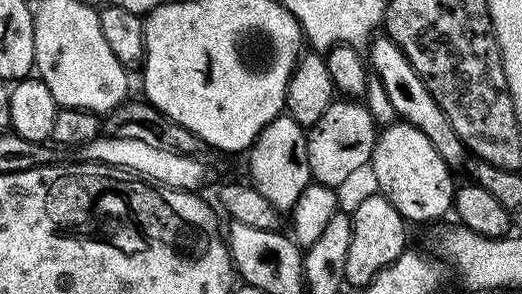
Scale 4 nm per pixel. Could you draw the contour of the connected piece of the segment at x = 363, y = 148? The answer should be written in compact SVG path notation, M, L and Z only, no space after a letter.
M336 98L330 106L326 106L326 114L318 118L312 127L307 129L308 141L306 142L306 155L310 158L310 170L315 183L327 188L339 189L340 184L344 184L355 172L360 172L369 167L374 146L378 135L378 125L376 119L370 114L367 103L356 98Z

